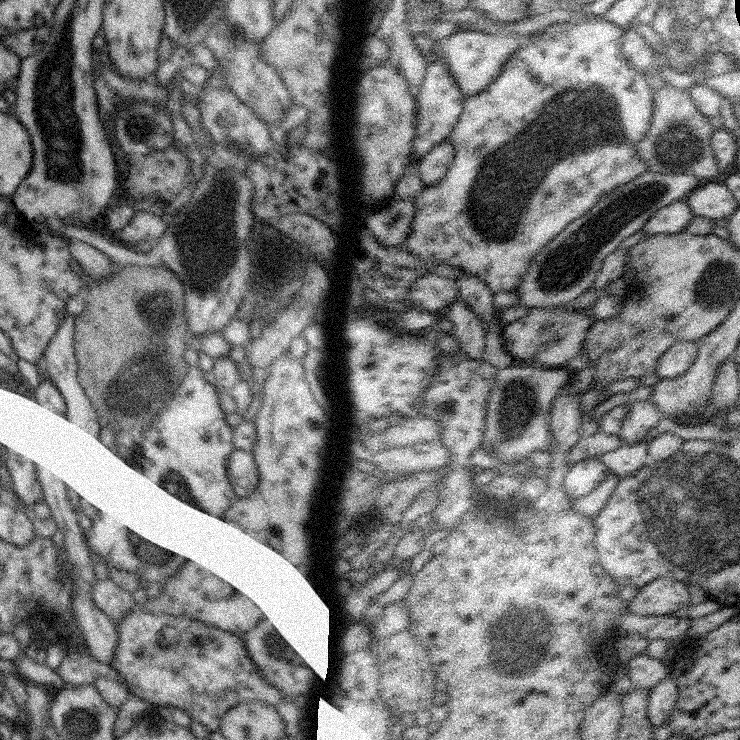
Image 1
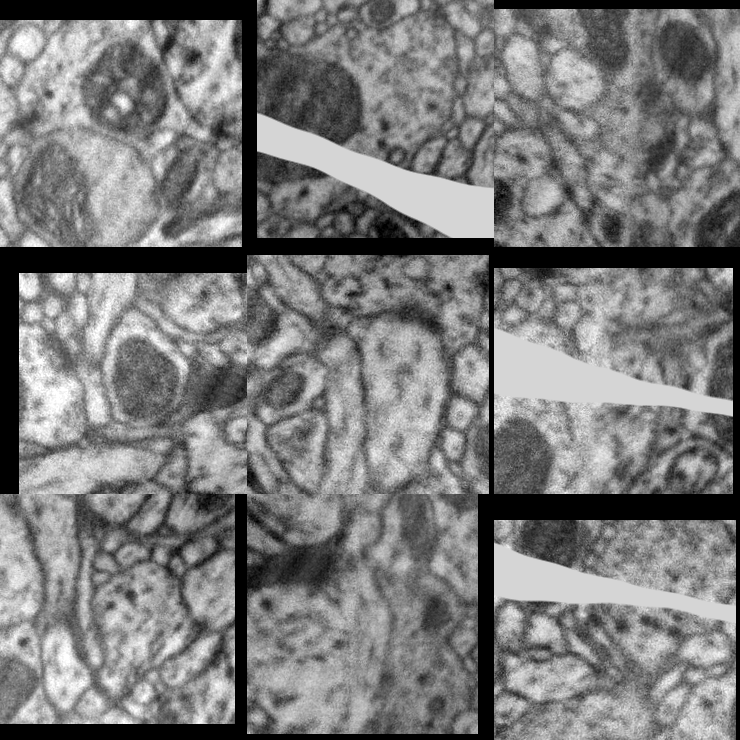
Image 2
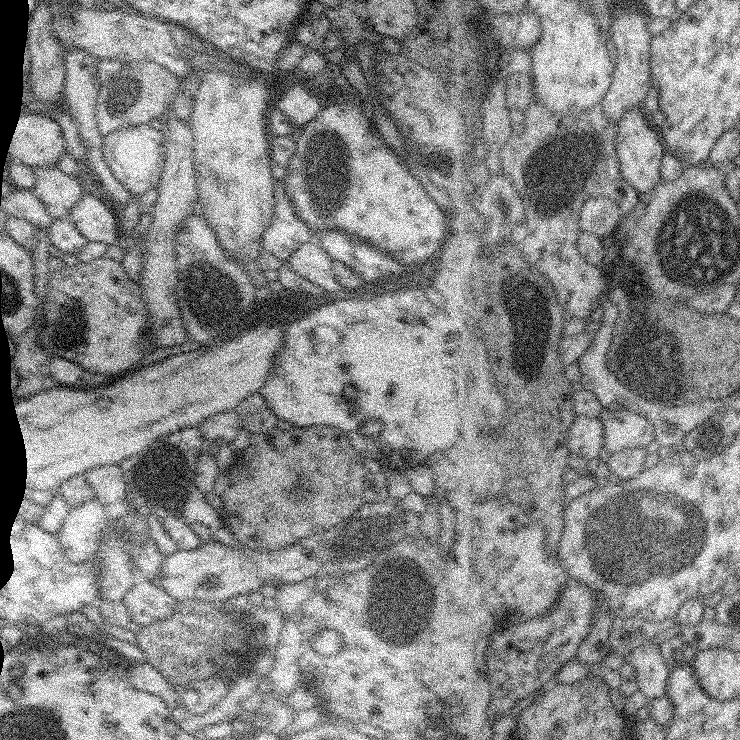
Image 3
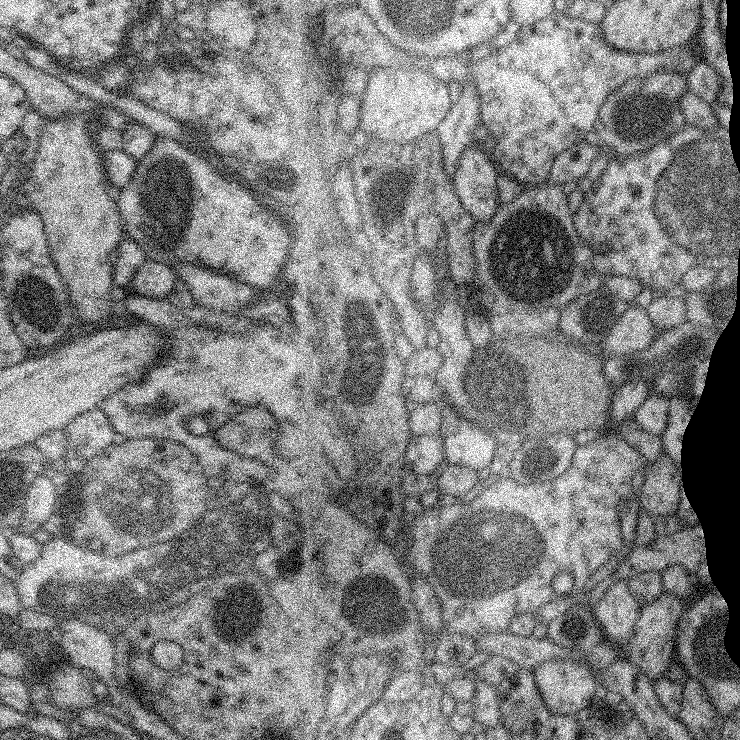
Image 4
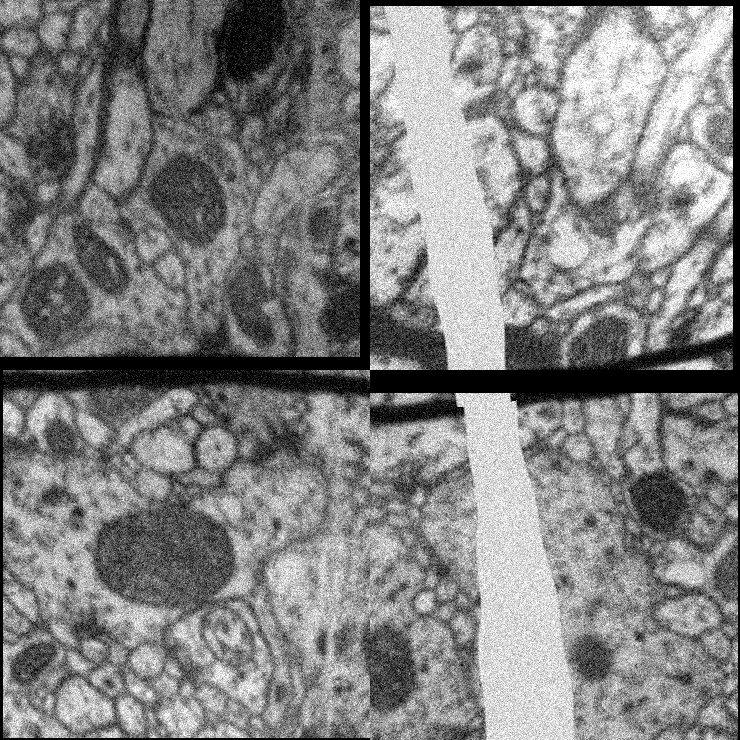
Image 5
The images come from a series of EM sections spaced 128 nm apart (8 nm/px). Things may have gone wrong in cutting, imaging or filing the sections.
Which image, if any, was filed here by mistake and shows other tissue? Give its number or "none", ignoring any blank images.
none

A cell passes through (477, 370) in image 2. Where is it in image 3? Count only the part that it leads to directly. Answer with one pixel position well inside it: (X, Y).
(297, 104)

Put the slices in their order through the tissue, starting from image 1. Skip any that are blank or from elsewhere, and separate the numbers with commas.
1, 5, 2, 3, 4

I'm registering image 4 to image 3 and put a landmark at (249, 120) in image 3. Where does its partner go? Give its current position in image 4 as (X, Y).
(93, 135)

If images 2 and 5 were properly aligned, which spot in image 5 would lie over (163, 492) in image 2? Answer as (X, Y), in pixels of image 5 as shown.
(584, 447)

